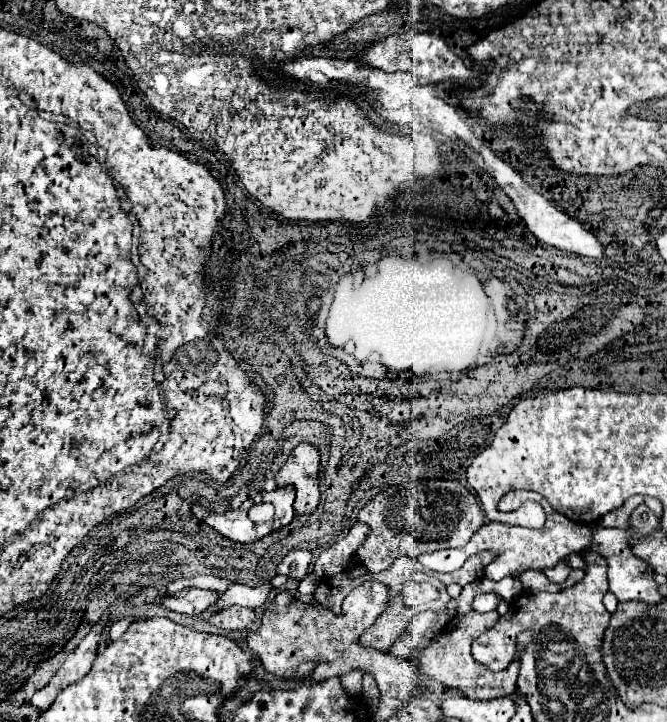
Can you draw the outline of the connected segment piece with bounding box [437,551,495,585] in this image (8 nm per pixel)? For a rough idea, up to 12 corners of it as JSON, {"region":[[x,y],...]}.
{"region":[[491,551],[469,557],[455,573],[437,573],[443,583],[467,585],[481,579]]}

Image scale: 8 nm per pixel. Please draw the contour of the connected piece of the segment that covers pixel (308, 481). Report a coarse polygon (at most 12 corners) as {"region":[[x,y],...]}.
{"region":[[301,443],[279,469],[277,487],[295,487],[293,509],[319,503],[319,451]]}

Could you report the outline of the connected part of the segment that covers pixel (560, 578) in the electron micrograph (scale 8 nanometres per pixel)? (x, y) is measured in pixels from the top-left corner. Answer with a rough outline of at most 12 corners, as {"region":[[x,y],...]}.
{"region":[[565,559],[555,567],[543,569],[545,577],[553,583],[563,583],[571,567]]}

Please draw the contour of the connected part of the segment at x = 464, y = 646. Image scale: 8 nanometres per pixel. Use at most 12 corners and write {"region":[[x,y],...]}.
{"region":[[497,611],[453,619],[421,653],[417,671],[469,699],[515,693],[520,655],[499,673],[471,655]]}

